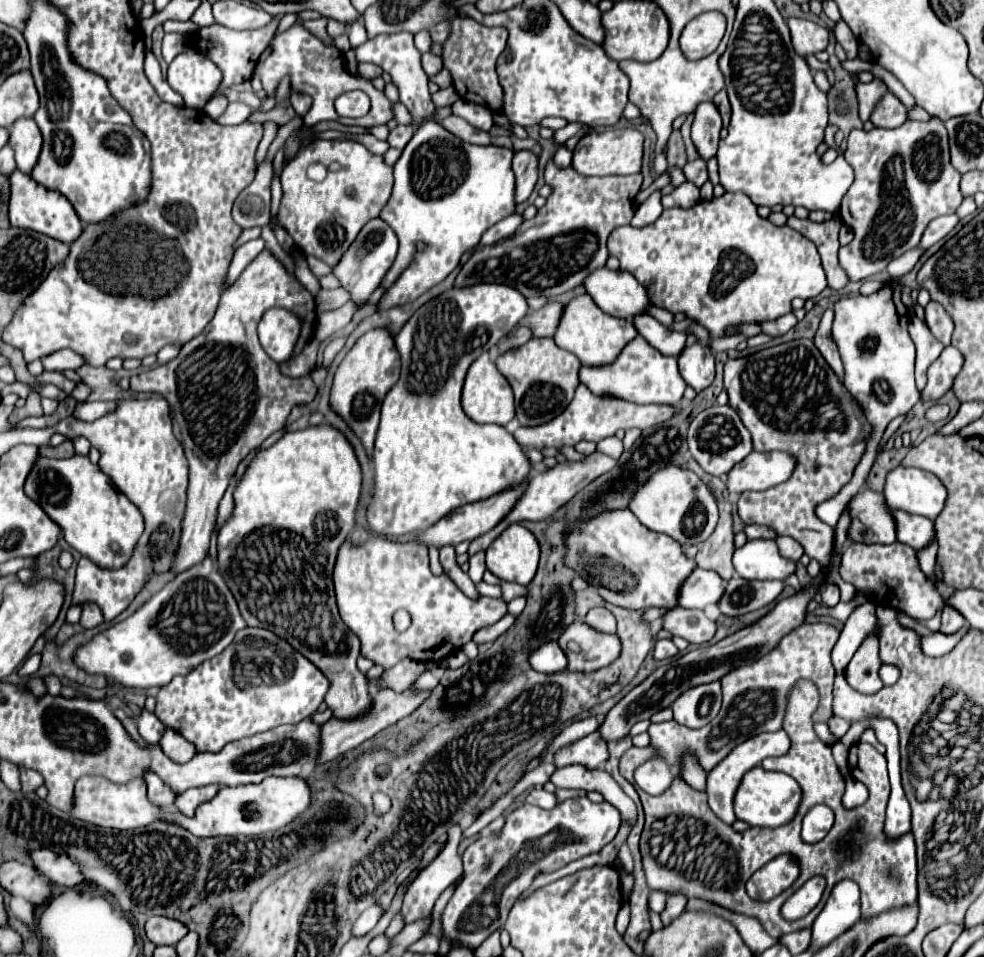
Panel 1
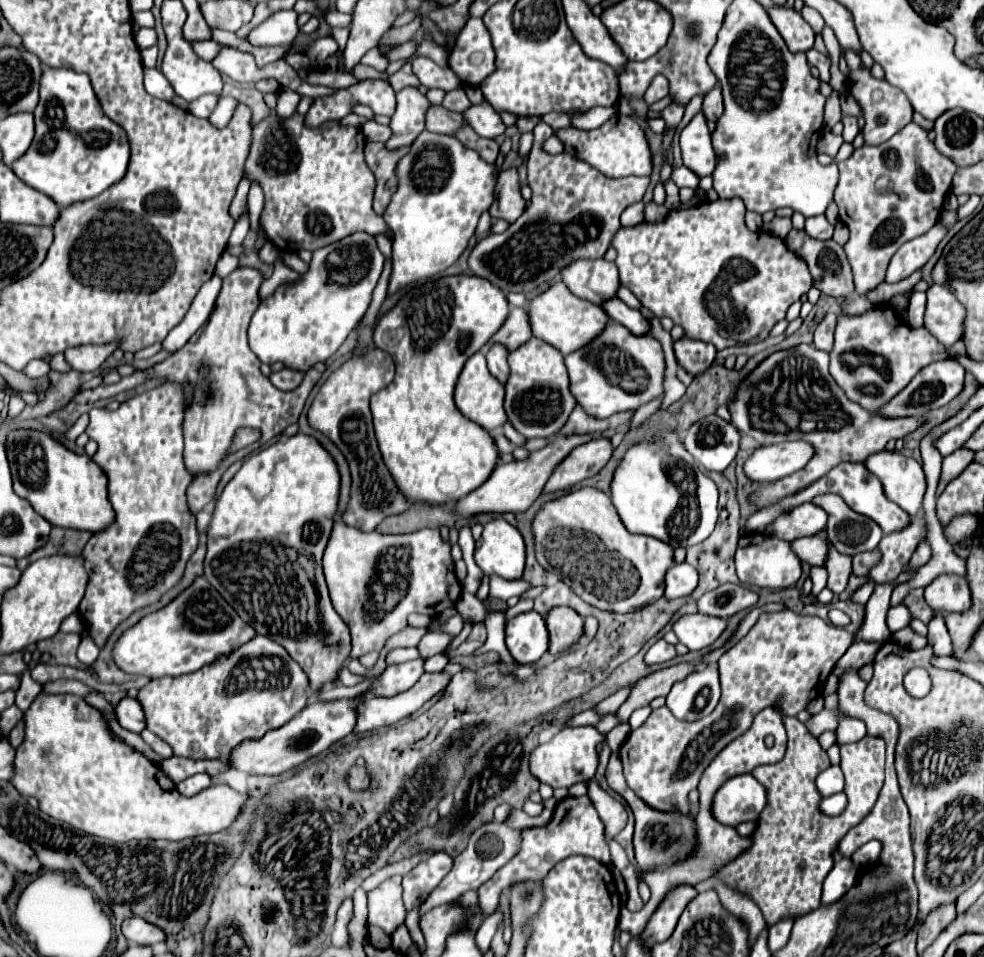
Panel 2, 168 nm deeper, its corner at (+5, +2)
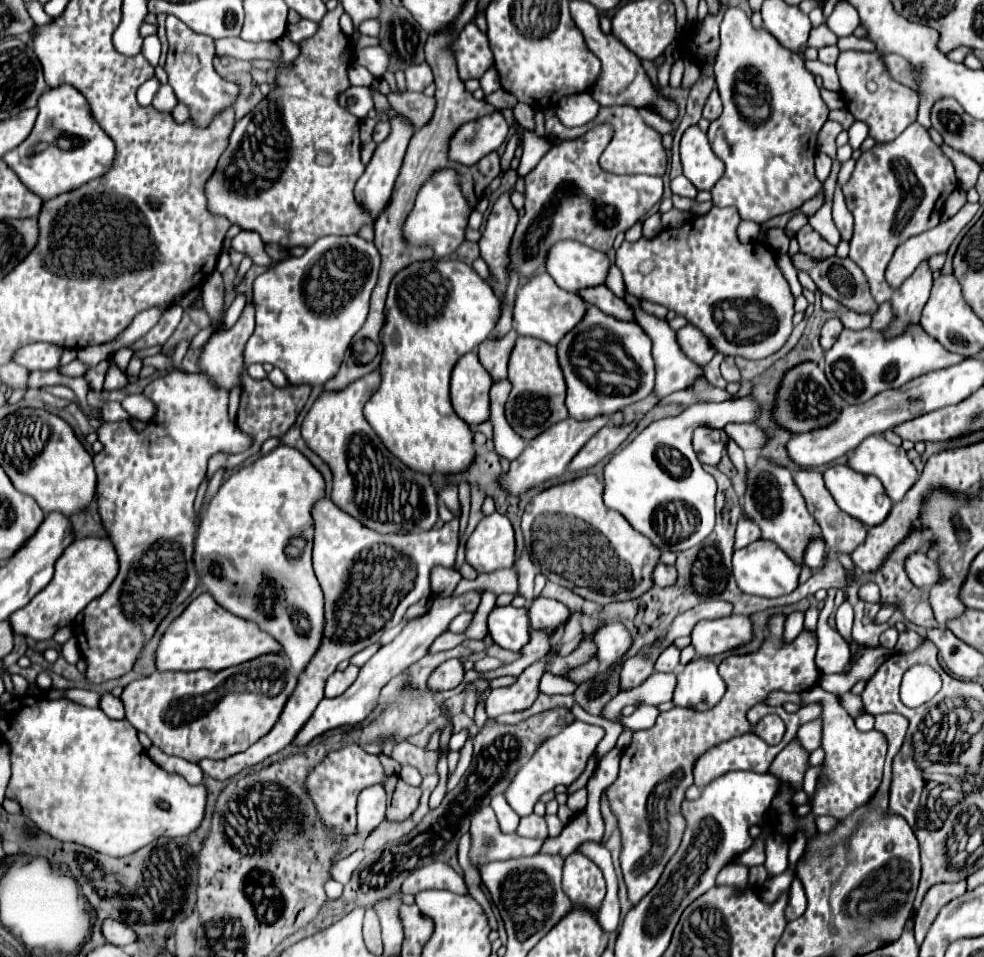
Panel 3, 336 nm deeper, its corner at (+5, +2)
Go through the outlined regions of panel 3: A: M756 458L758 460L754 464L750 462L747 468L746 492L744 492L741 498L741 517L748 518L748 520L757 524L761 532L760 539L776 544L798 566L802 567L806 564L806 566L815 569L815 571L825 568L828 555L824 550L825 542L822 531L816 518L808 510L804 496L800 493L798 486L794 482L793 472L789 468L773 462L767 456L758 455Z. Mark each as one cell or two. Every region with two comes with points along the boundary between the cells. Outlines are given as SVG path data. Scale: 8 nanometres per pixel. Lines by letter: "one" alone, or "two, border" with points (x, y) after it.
A: two, border (822, 539), (815, 538), (807, 546), (803, 554), (803, 561), (805, 563)

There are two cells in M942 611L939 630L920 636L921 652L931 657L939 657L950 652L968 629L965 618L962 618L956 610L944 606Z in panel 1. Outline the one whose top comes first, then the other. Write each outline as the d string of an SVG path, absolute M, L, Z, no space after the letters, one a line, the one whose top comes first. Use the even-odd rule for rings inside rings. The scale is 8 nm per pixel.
M950 606L942 608L941 624L938 632L941 634L953 635L966 625L965 618L961 617L956 610L950 609Z
M968 625L953 635L941 634L941 632L933 632L924 636L920 636L921 652L931 657L939 657L947 654L959 642L962 635L965 635Z

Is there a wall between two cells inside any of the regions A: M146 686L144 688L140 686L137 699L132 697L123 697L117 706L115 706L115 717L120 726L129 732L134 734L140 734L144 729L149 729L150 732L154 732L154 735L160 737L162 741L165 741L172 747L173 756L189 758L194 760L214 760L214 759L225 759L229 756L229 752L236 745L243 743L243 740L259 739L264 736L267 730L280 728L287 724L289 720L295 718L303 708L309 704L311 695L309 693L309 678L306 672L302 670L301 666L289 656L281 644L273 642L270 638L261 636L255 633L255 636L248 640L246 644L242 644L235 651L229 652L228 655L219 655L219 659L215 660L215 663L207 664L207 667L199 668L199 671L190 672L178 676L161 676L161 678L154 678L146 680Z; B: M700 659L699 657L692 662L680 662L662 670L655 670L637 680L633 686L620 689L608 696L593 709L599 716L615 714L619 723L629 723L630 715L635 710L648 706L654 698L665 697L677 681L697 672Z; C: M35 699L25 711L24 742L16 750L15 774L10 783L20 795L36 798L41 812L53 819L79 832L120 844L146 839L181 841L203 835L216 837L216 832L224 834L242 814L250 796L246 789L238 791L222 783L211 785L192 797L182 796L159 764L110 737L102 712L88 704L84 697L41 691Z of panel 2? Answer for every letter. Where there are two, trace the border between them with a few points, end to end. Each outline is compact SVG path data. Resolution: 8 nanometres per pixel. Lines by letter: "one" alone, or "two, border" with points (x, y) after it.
A: two, border (137, 699), (143, 709), (145, 728)
B: two, border (631, 687), (627, 698), (616, 709), (615, 713)
C: one

